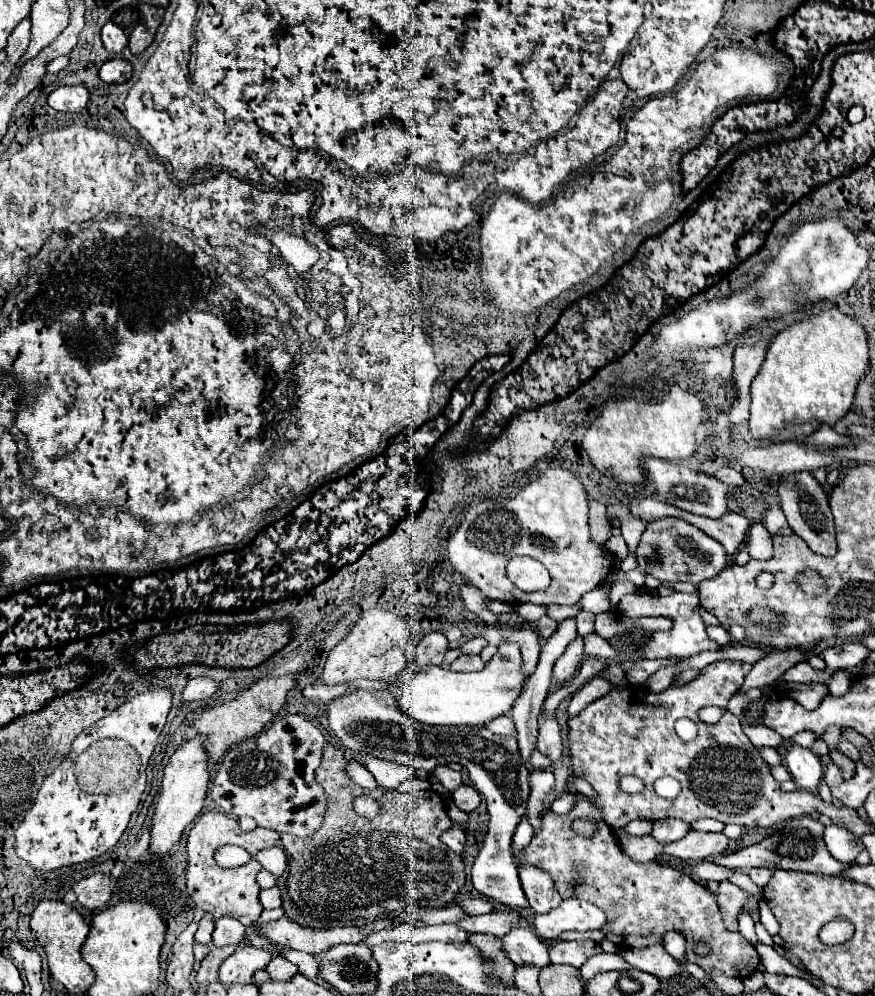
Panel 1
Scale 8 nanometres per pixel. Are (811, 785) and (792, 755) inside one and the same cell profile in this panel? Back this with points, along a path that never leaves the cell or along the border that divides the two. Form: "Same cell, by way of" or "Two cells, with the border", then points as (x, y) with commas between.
Same cell, by way of (808, 772)

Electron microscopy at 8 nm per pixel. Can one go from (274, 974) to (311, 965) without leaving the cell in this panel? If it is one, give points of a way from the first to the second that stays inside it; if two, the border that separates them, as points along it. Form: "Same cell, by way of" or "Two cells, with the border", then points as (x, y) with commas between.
Two cells, with the border (280, 953), (282, 957), (285, 957), (287, 960), (289, 960), (289, 962), (292, 962), (293, 964), (295, 964), (295, 966), (297, 966), (299, 974)

